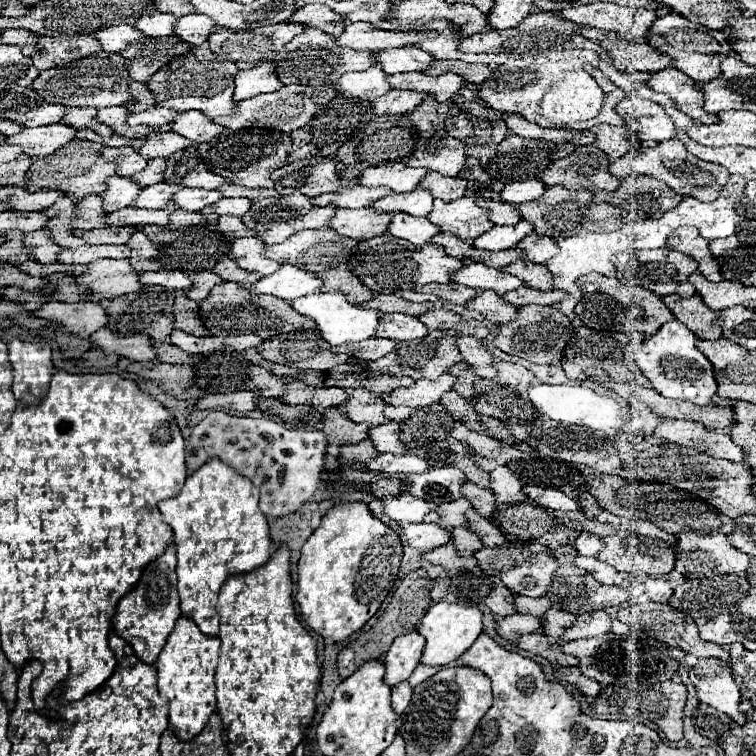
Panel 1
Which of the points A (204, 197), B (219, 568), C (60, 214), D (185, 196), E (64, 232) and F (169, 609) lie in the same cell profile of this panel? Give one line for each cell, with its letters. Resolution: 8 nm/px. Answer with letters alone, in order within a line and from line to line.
A D
B
C E
F

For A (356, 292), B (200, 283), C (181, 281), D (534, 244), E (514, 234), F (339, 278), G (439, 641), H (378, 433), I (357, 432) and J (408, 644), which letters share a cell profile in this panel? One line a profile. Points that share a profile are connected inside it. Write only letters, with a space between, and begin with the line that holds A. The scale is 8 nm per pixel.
A F
B
C
D
E
G
H
I
J

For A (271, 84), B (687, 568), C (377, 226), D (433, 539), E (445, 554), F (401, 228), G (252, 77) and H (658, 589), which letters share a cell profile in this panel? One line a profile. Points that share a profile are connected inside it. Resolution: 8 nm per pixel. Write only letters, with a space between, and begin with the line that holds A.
A G
B
C
D
E
F
H

